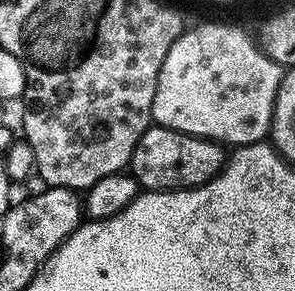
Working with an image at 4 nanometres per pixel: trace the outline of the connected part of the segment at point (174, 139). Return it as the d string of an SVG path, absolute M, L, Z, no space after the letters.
M151 124L140 136L128 170L137 178L139 187L146 192L192 190L222 173L228 161L225 152L227 153L221 142L212 142L209 138L197 138L179 130L170 130L167 126Z

